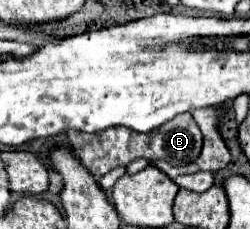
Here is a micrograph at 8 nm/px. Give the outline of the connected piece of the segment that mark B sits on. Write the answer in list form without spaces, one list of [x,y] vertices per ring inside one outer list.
[[[190,113],[176,115],[176,119],[160,125],[156,131],[150,131],[148,135],[140,135],[136,131],[128,131],[128,127],[108,127],[104,131],[98,131],[96,135],[88,135],[82,131],[68,131],[68,141],[74,149],[74,153],[80,157],[80,161],[88,167],[88,171],[100,179],[108,171],[112,171],[118,165],[128,165],[130,161],[144,157],[148,161],[152,159],[164,159],[170,165],[188,165],[198,159],[202,149],[202,133],[192,119]]]

